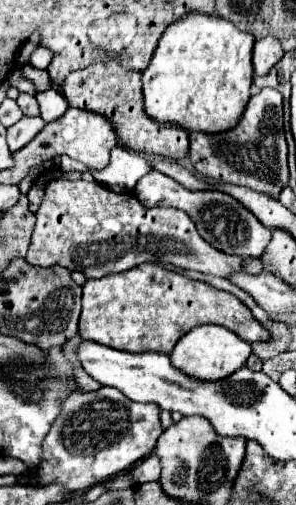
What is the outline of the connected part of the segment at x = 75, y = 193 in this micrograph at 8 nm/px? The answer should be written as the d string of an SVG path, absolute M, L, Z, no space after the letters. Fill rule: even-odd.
M53 179L45 189L35 219L37 223L25 259L37 267L61 265L69 271L83 271L89 279L129 271L153 261L165 261L215 277L229 277L245 267L243 257L221 253L203 241L185 211L165 207L145 209L133 193L115 193L97 181Z

